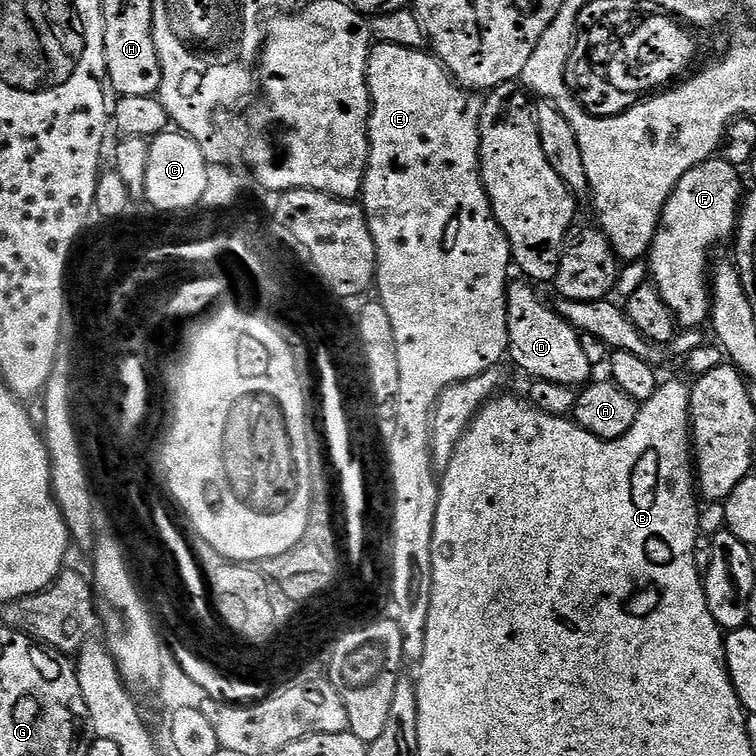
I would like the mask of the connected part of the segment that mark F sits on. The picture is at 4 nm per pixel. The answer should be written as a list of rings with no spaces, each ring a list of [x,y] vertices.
[[[722,158],[707,160],[681,178],[662,210],[646,263],[651,283],[676,315],[681,329],[699,329],[700,324],[709,323],[712,297],[708,251],[723,240],[733,239],[742,207],[740,176],[741,169]]]

